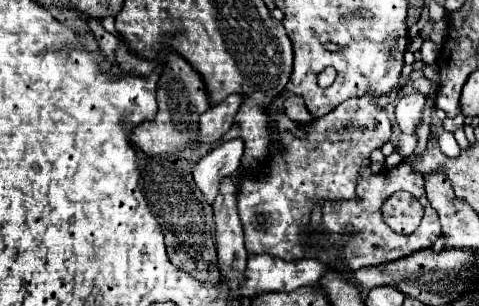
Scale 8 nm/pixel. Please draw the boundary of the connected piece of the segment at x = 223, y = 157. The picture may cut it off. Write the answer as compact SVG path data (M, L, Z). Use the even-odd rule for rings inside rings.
M232 139L228 143L222 143L220 147L212 149L208 155L204 155L196 163L192 177L194 177L196 187L204 193L204 199L208 205L212 205L216 199L220 179L224 179L224 175L230 175L230 177L236 175L242 153L244 153L242 139Z

